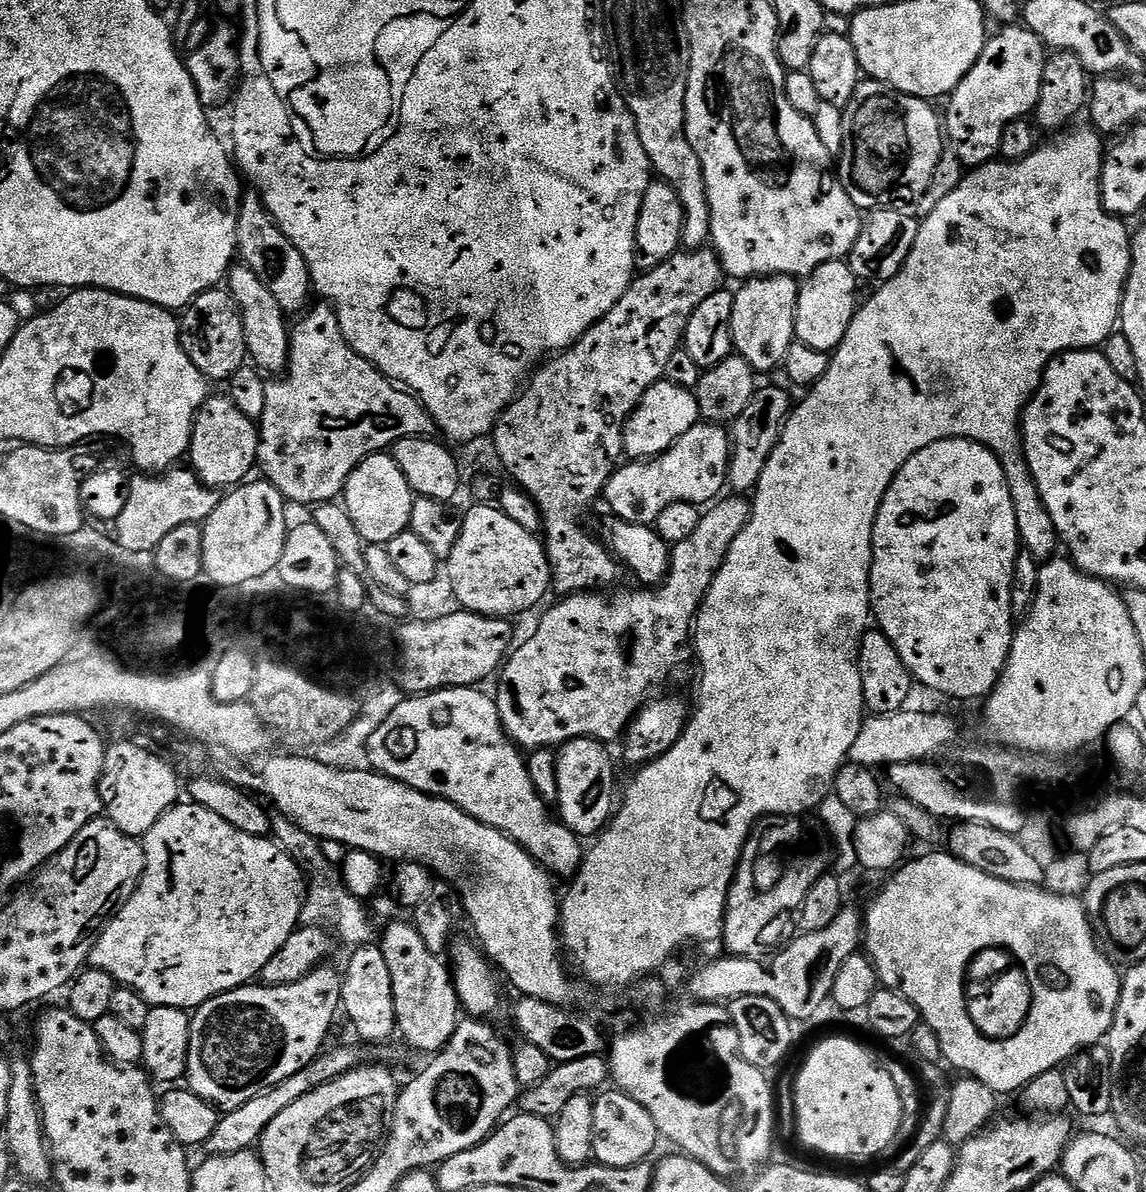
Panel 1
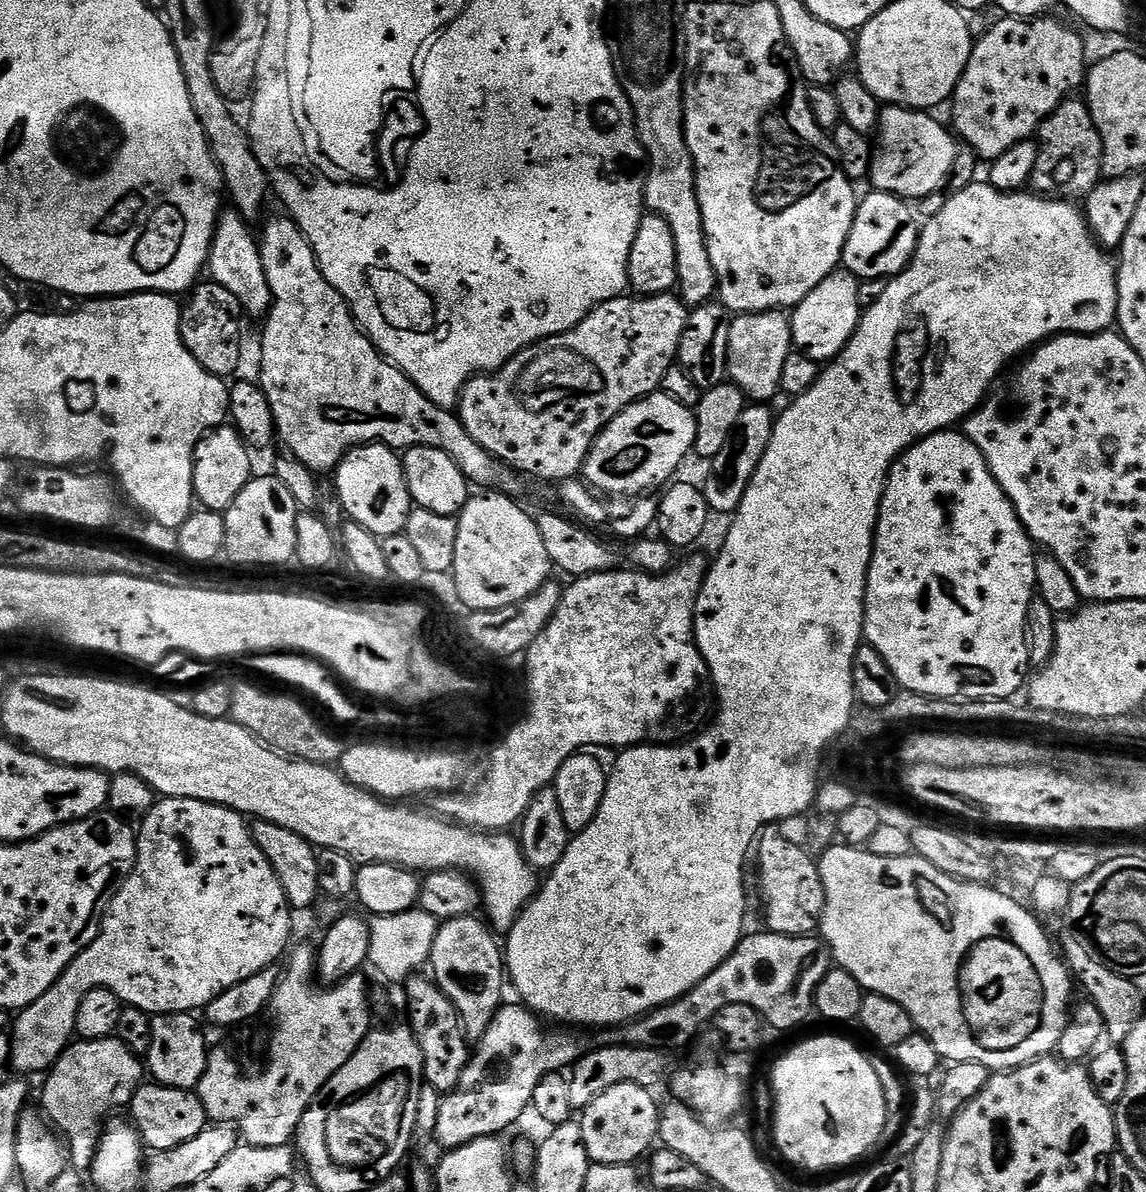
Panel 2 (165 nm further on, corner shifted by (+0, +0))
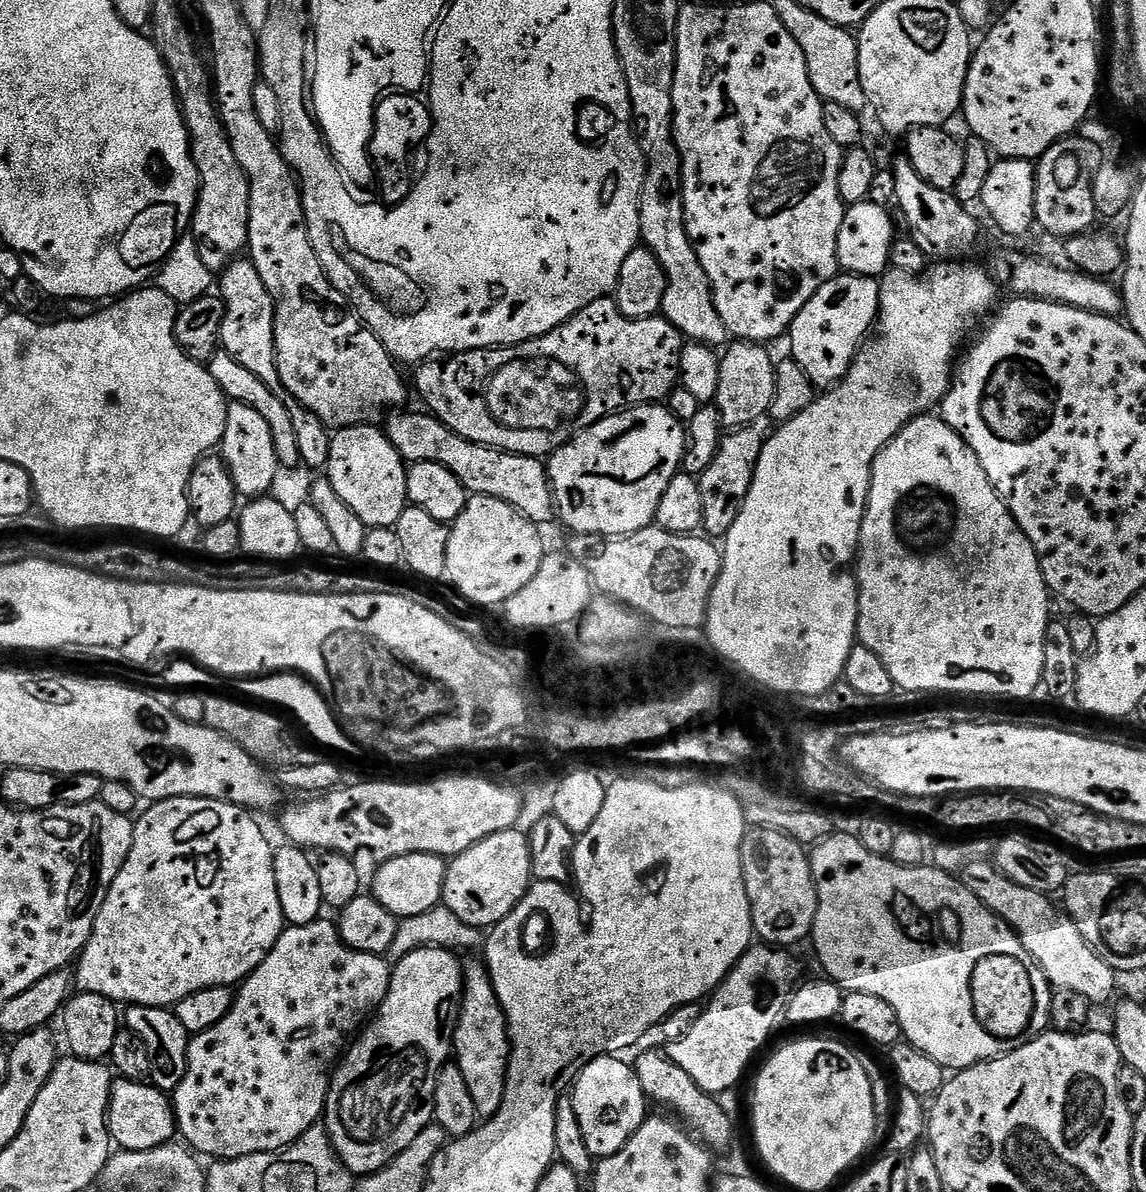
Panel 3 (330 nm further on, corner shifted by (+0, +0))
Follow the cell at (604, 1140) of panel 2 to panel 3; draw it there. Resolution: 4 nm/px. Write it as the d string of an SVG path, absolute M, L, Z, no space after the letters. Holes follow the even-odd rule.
M600 1056L591 1060L570 1088L574 1114L578 1114L578 1126L582 1126L582 1138L586 1138L586 1150L594 1158L618 1154L639 1128L650 1112L642 1086L636 1077L635 1067L624 1058Z

